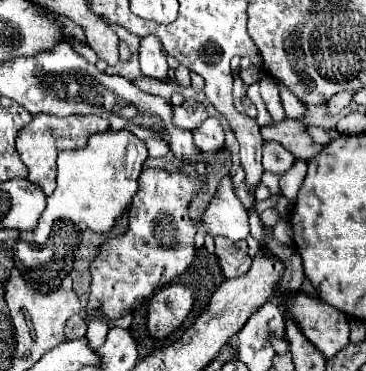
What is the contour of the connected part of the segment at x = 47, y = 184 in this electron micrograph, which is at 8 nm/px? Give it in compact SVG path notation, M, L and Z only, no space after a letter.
M37 115L33 117L33 121L21 129L19 137L17 137L17 151L21 161L27 165L29 175L27 179L31 183L35 183L37 187L41 187L41 191L46 196L50 196L55 190L55 159L59 155L59 151L63 149L81 149L87 145L87 139L93 133L103 133L107 131L107 121L101 117L49 117L49 115Z

